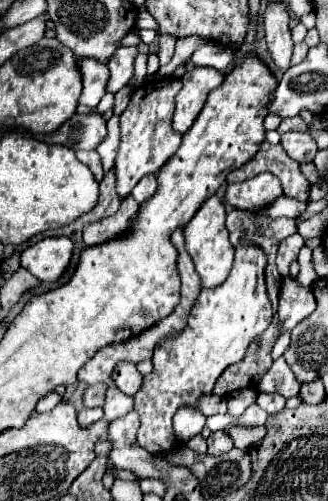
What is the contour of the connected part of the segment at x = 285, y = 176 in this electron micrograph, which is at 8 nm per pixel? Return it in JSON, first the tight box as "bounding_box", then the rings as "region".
{"bounding_box":[227,142,311,202],"region":[[[263,142],[261,148],[259,148],[259,152],[247,164],[243,164],[241,168],[233,170],[227,176],[227,182],[229,184],[243,182],[243,180],[249,180],[249,178],[253,178],[257,174],[263,174],[263,172],[271,172],[271,174],[275,174],[281,180],[281,186],[283,186],[285,196],[299,198],[303,202],[309,200],[311,184],[301,174],[299,162],[291,160],[287,156],[287,152],[283,150],[281,144],[273,146],[269,142]]]}

